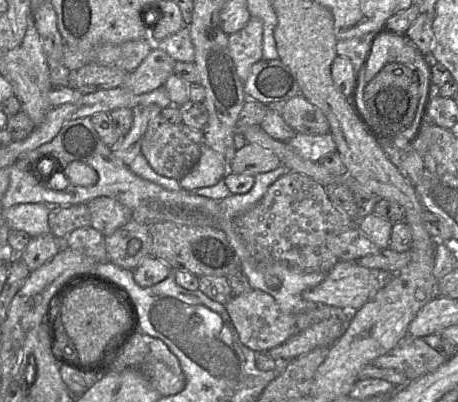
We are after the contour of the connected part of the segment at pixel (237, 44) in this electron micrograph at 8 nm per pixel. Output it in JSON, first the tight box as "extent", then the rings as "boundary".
{"extent":[228,16,264,83],"boundary":[[[251,16],[243,29],[228,35],[229,53],[240,80],[244,83],[250,68],[264,59],[262,53],[263,22]]]}

